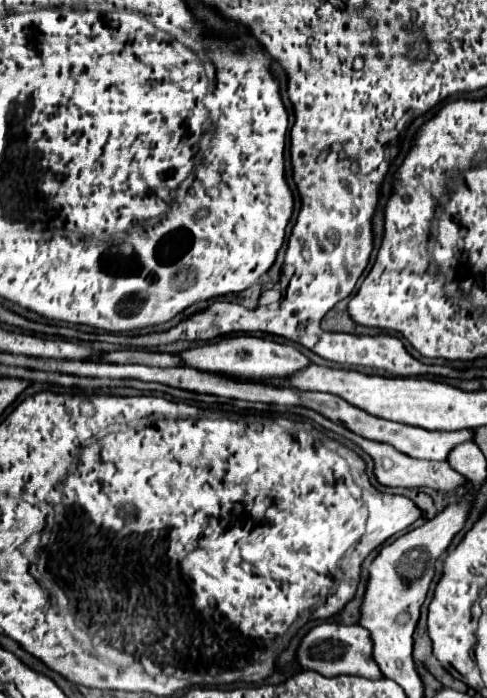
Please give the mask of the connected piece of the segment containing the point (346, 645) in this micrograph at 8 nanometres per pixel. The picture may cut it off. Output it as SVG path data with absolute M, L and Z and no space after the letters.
M321 623L309 629L307 635L303 635L295 659L303 669L313 669L325 677L335 677L335 675L359 675L367 679L381 679L381 671L377 669L377 663L373 661L371 655L371 639L369 631L365 631L359 625L339 625L339 623Z

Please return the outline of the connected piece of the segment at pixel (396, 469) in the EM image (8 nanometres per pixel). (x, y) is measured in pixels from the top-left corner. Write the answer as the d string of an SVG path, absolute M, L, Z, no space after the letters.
M295 407L293 413L301 415L301 417L307 417L307 419L313 419L313 421L319 423L323 429L329 429L329 431L333 431L333 433L337 433L337 435L349 439L349 441L353 441L355 445L359 445L359 447L373 459L373 473L375 473L375 479L377 479L377 483L383 485L383 487L405 487L405 489L431 487L431 489L437 489L437 491L441 491L441 493L449 493L449 491L455 491L457 487L461 487L461 485L465 483L465 477L459 475L455 469L451 469L447 461L435 463L435 461L411 459L411 457L407 457L407 455L401 455L397 449L393 449L393 447L387 445L387 443L377 443L377 441L363 439L363 437L359 437L359 435L347 431L345 427L341 427L341 425L337 425L337 423L325 419L323 415L319 415L319 413L311 411L311 409L305 409L305 407L301 407L301 409Z

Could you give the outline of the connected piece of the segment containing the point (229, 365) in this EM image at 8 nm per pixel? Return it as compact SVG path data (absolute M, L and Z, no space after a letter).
M227 337L221 339L219 343L211 343L211 345L203 345L203 347L195 347L189 351L181 351L177 353L179 357L187 359L191 367L195 369L205 369L205 371L225 371L225 373L237 373L237 375L245 375L245 377L289 377L297 371L301 371L303 367L307 367L311 361L299 353L295 347L291 345L281 345L269 339L259 339L259 337Z

